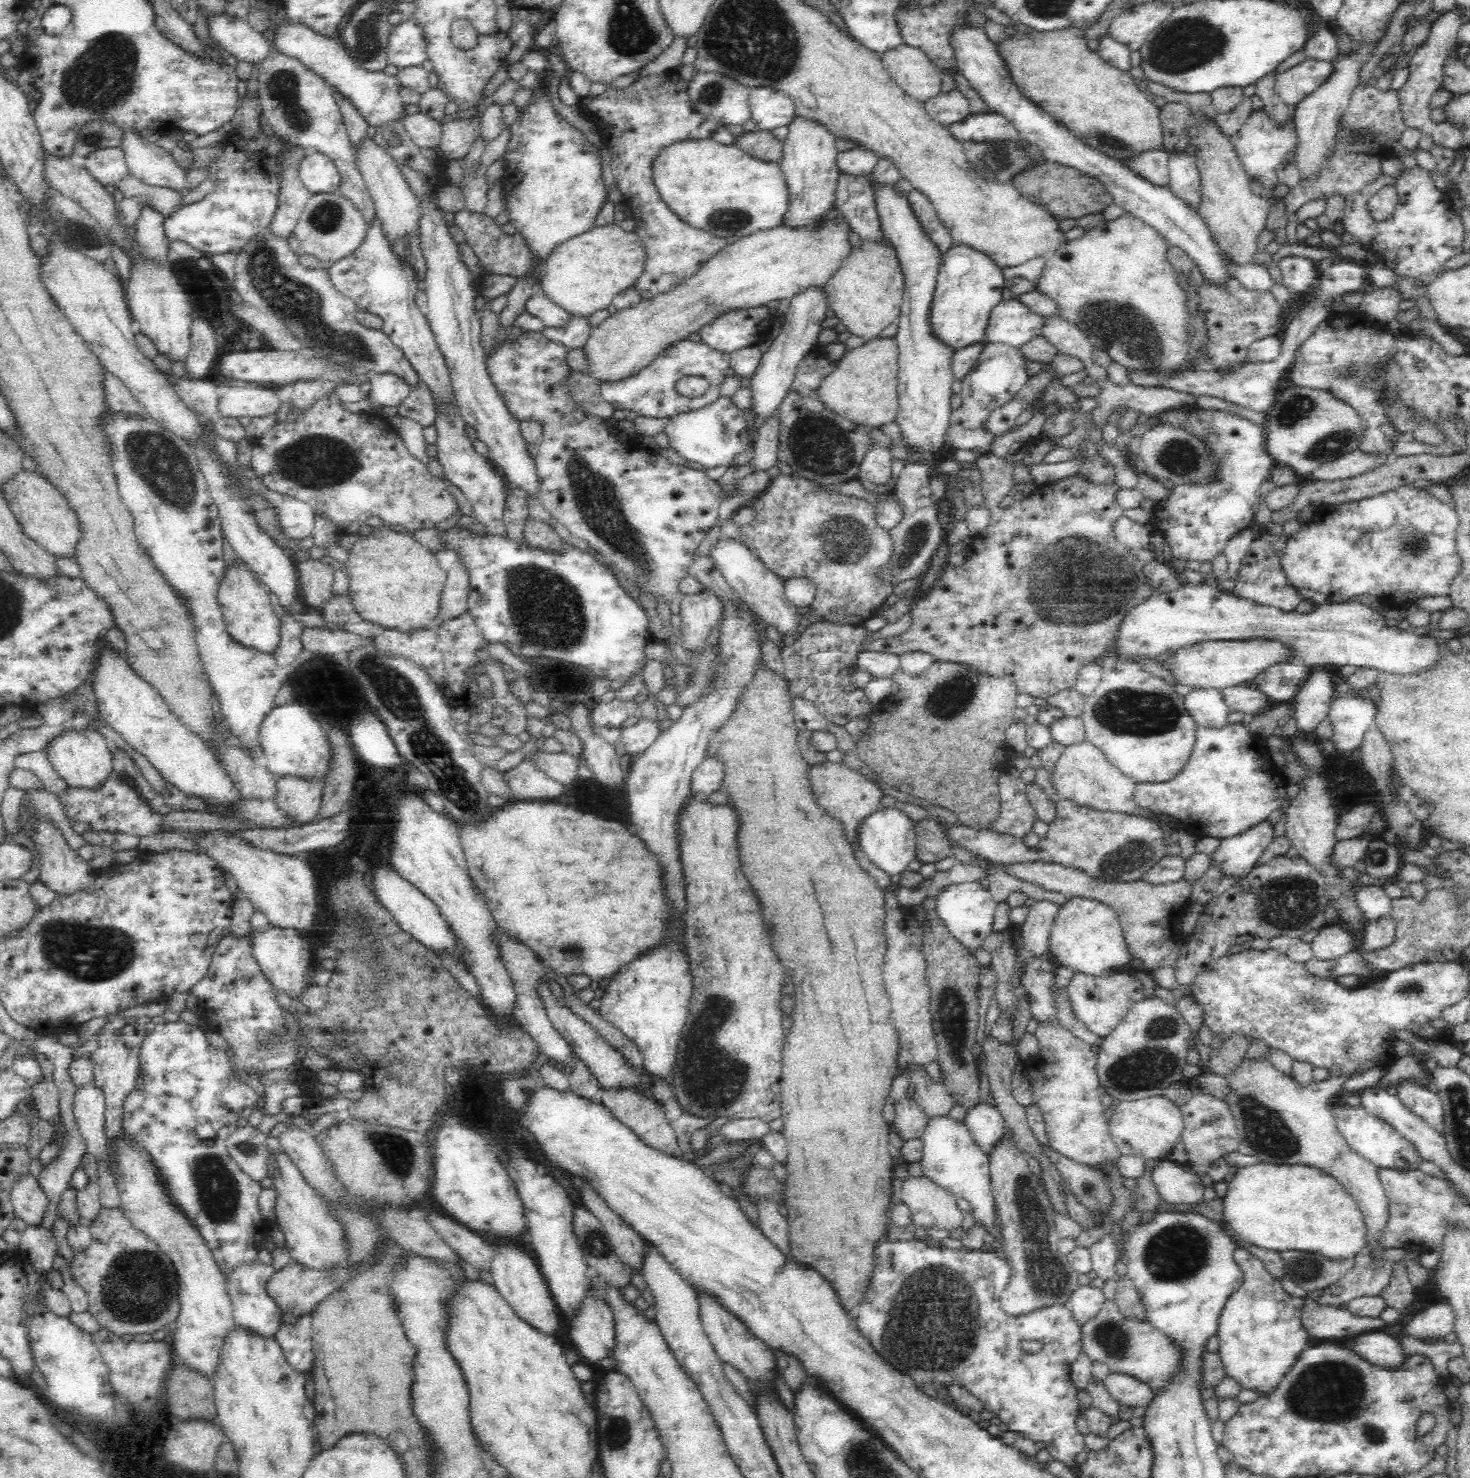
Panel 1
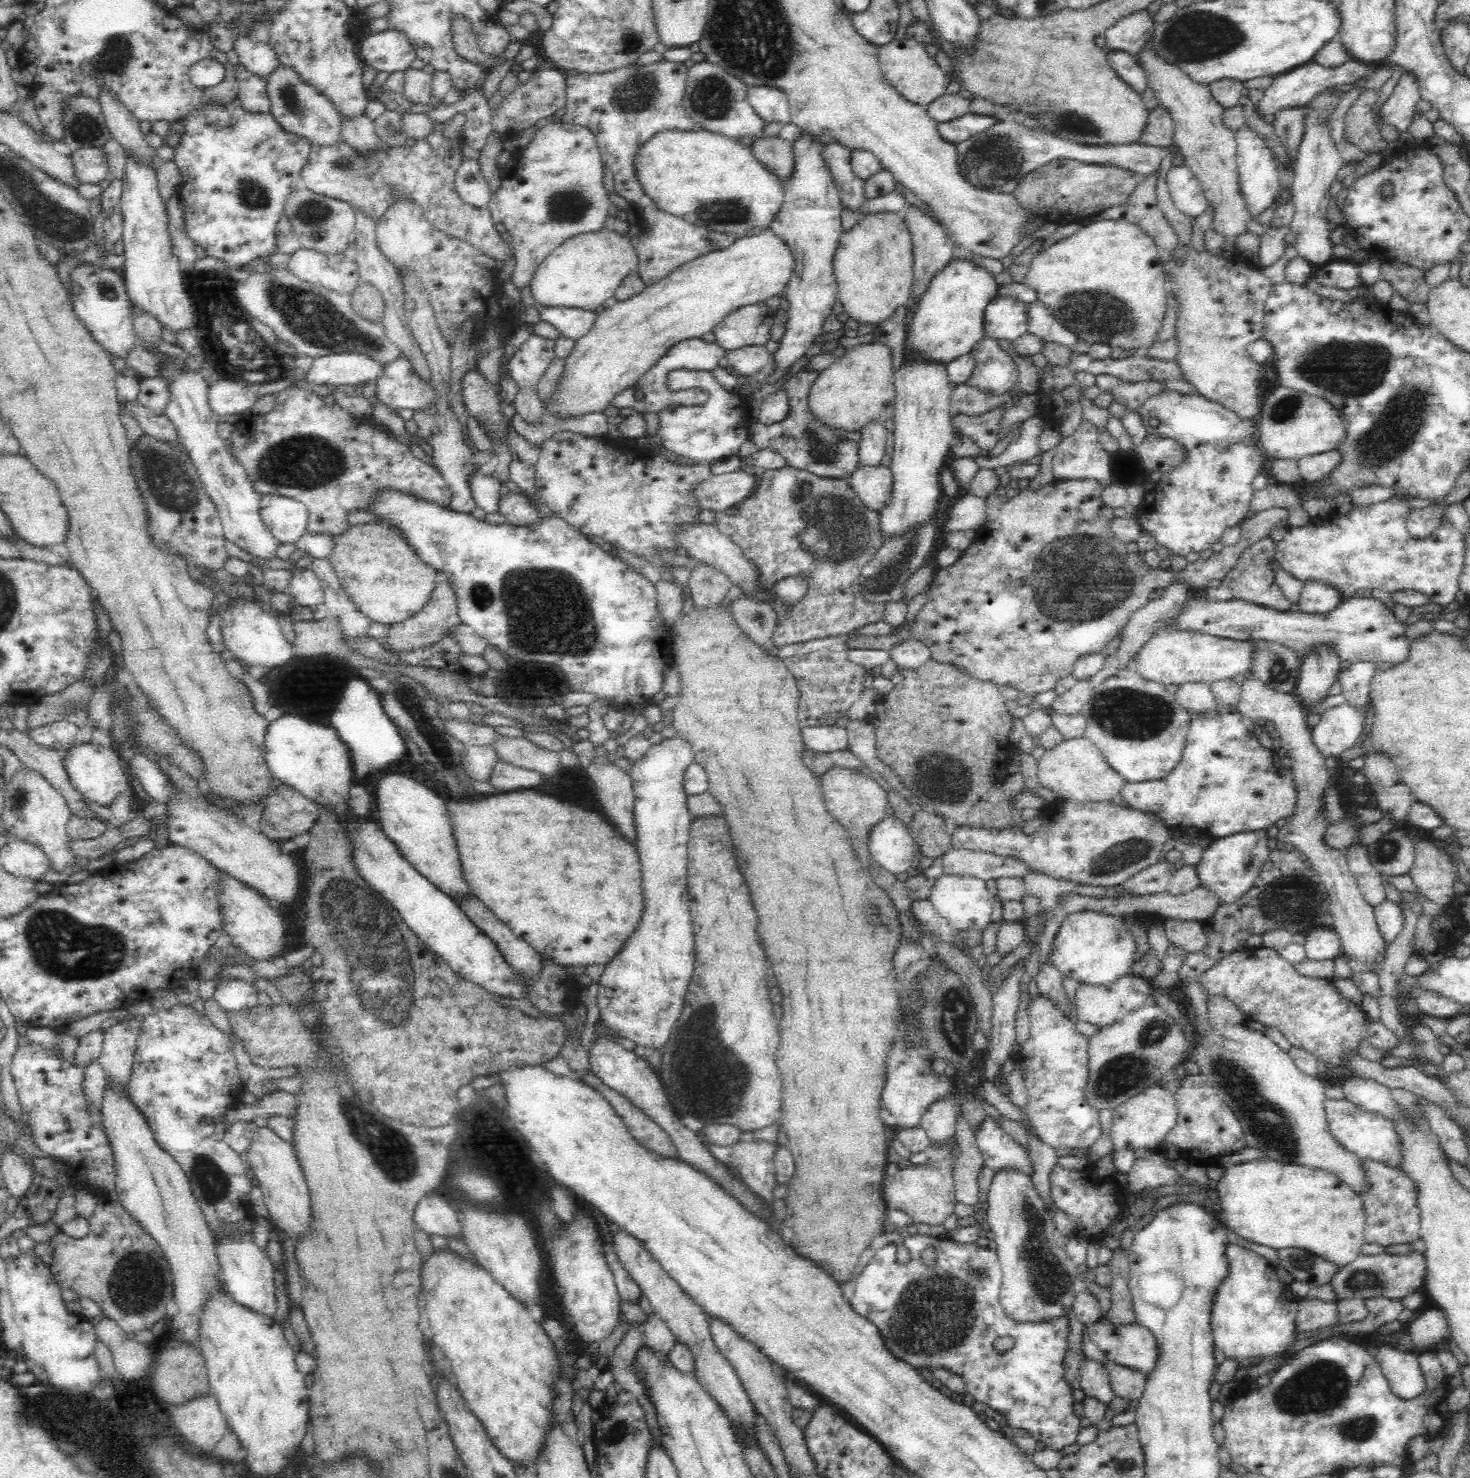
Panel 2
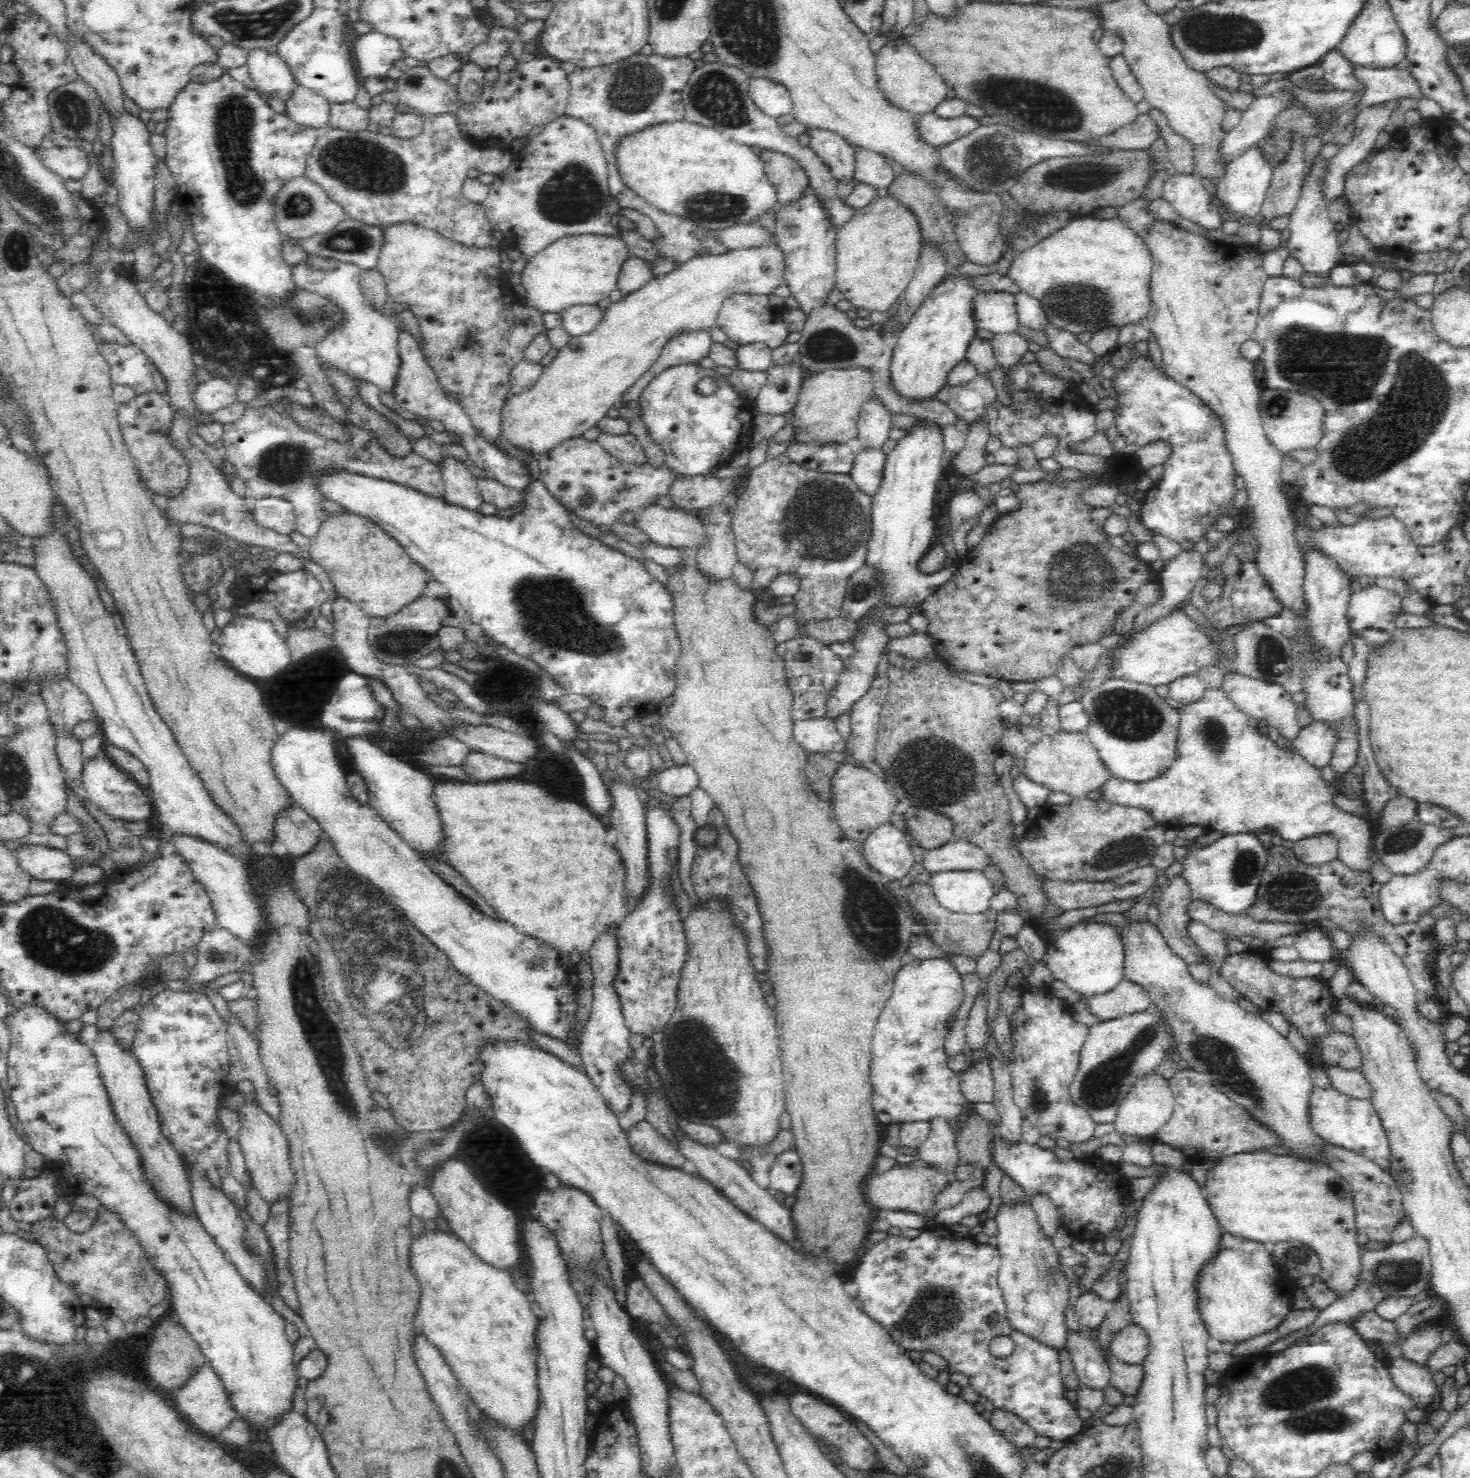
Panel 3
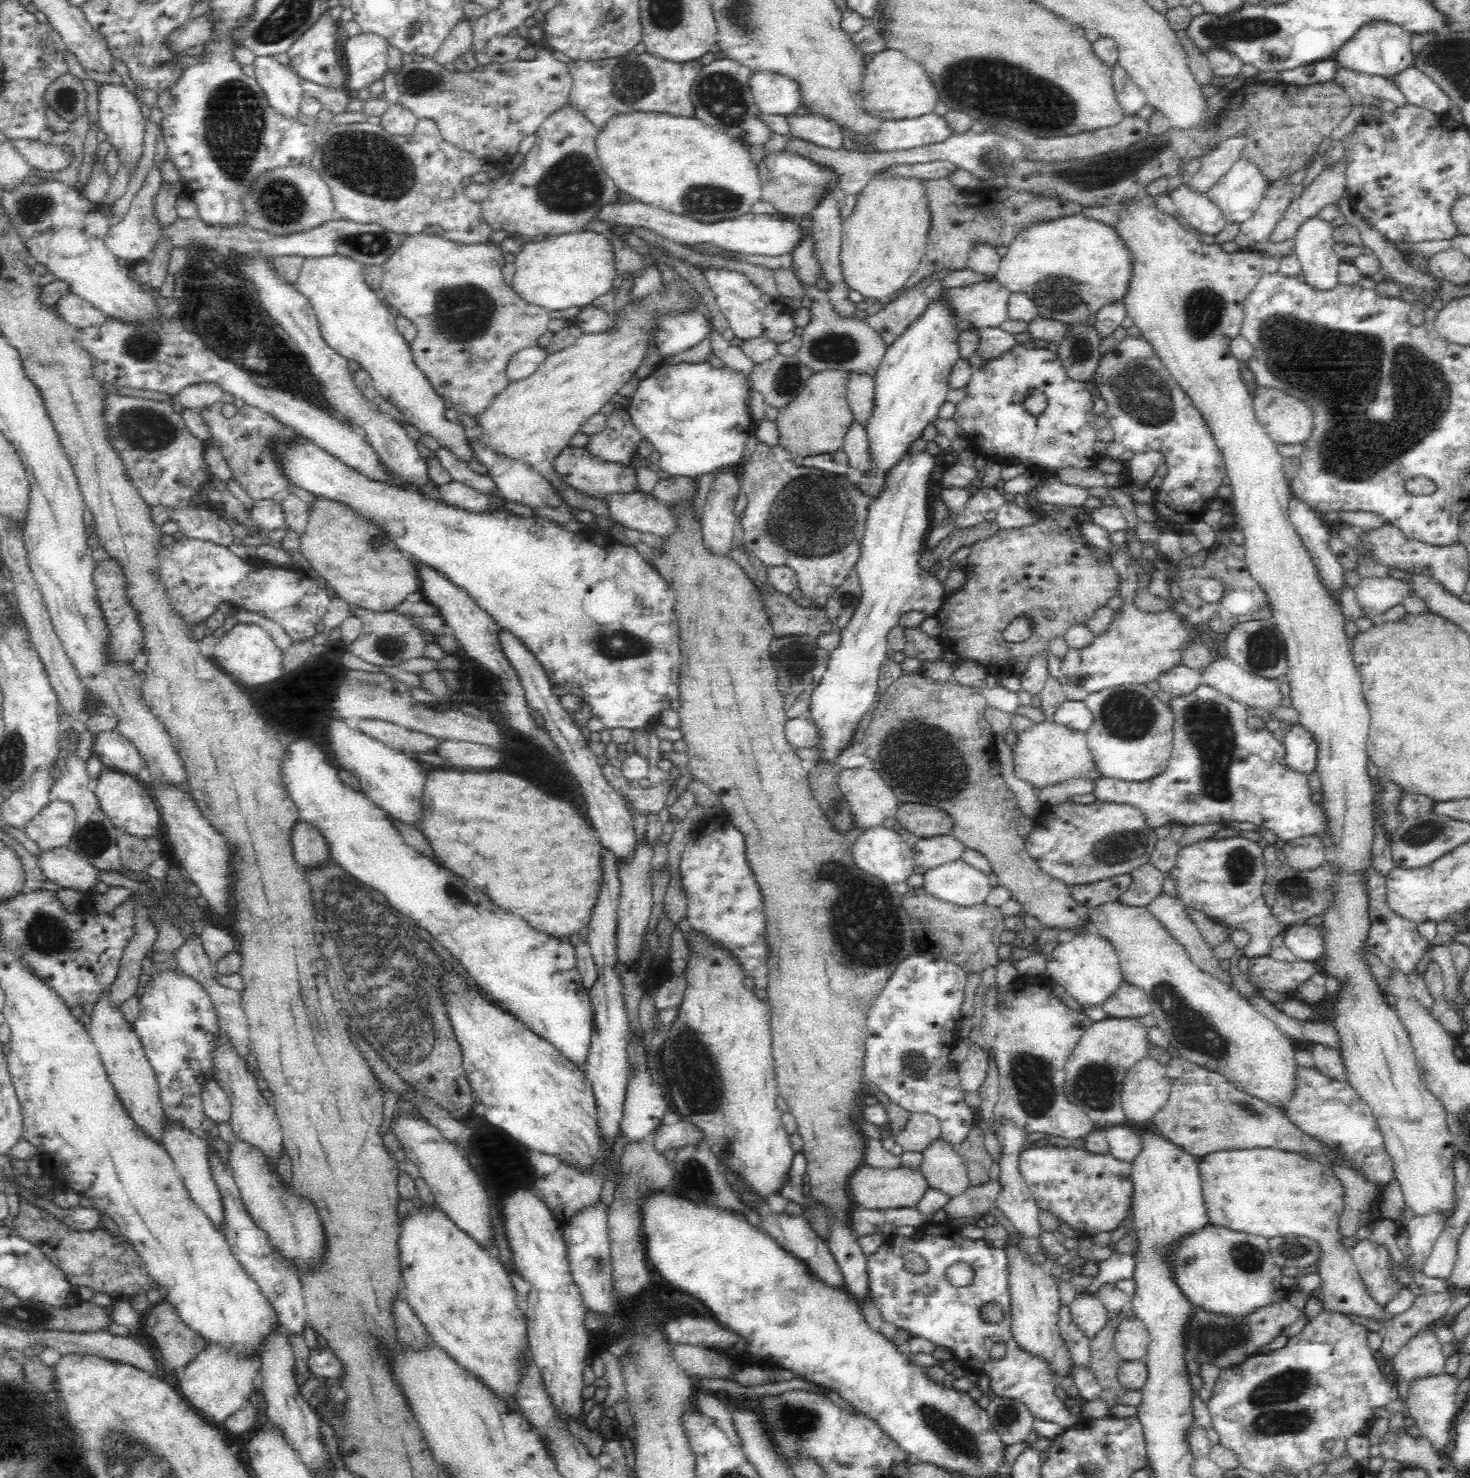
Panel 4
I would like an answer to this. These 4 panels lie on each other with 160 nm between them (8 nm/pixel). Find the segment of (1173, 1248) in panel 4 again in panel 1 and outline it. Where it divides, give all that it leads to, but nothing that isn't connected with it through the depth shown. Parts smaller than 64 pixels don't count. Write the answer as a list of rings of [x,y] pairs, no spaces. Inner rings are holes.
[[[1237,1246],[1233,1259],[1240,1269],[1241,1283],[1228,1295],[1217,1318],[1218,1353],[1226,1377],[1236,1380],[1244,1389],[1263,1395],[1277,1385],[1310,1337],[1301,1325],[1304,1299],[1288,1293],[1282,1281],[1272,1277],[1262,1261],[1245,1247]]]

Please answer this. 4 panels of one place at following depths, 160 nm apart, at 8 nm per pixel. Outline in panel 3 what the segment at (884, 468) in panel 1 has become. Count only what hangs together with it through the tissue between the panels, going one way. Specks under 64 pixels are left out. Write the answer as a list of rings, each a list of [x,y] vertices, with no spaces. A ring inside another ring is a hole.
[[[874,394],[860,405],[860,414],[857,420],[857,437],[865,448],[881,449],[888,440],[891,429],[888,409],[882,399]]]

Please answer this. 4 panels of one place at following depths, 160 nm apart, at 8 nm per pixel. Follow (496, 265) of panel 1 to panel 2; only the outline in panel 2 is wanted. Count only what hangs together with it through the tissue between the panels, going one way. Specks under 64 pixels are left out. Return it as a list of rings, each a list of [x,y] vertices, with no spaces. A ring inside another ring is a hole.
[[[452,116],[446,122],[433,122],[424,138],[403,145],[376,147],[365,151],[354,149],[340,138],[329,145],[312,145],[312,152],[301,174],[301,184],[316,194],[324,194],[347,202],[369,220],[380,220],[390,206],[407,200],[421,209],[428,224],[474,246],[501,264],[511,254],[510,244],[494,228],[495,223],[487,207],[476,207],[464,202],[455,187],[456,172],[464,162],[462,130],[466,117]]]

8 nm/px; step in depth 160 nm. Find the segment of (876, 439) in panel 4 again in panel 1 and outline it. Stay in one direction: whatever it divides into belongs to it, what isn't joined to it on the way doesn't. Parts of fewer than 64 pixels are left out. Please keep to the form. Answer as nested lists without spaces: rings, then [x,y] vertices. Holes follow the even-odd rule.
[[[956,245],[941,257],[934,294],[928,311],[928,326],[933,336],[954,351],[982,343],[993,306],[1002,300],[1004,277],[986,255],[965,245]]]

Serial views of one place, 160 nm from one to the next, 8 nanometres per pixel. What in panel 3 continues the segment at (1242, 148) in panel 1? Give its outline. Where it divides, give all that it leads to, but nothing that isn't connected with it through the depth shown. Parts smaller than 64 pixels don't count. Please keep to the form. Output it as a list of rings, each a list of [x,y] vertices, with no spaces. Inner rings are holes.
[[[1257,146],[1249,148],[1240,158],[1227,164],[1225,171],[1213,181],[1216,188],[1216,198],[1222,208],[1238,218],[1252,218],[1259,214],[1264,202],[1265,192],[1273,177],[1273,167],[1261,156]]]

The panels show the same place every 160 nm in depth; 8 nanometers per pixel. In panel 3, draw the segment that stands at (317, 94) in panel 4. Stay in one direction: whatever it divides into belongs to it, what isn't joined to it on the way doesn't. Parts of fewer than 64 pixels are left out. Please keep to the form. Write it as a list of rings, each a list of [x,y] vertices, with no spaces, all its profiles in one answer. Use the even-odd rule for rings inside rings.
[[[350,100],[350,102],[330,102],[330,114],[328,117],[328,127],[340,127],[344,130],[362,130],[368,127],[369,110],[360,109],[360,106]]]

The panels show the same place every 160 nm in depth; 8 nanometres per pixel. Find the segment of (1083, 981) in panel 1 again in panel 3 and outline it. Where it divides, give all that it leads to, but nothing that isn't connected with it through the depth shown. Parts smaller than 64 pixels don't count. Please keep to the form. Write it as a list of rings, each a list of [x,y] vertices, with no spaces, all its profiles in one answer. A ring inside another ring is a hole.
[[[1122,979],[1115,990],[1107,994],[1086,999],[1090,1013],[1100,1021],[1120,1018],[1127,1014],[1144,1012],[1150,1006],[1150,998],[1142,986]]]

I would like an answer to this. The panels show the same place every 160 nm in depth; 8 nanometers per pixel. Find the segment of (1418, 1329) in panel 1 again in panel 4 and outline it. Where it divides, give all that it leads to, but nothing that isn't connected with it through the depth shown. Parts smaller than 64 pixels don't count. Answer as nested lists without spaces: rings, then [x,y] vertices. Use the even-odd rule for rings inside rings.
[[[1434,1330],[1420,1331],[1399,1348],[1390,1368],[1394,1368],[1393,1373],[1398,1374],[1406,1384],[1416,1378],[1436,1376],[1444,1371],[1442,1345]]]

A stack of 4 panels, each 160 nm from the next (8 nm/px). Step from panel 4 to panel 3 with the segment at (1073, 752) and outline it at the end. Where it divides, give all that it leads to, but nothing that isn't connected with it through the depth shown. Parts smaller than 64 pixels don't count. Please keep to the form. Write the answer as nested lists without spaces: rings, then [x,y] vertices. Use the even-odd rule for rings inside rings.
[[[1056,732],[1040,736],[1038,742],[1029,743],[1025,750],[1024,776],[1048,788],[1050,792],[1066,792],[1072,798],[1084,797],[1090,791],[1098,791],[1111,776],[1099,759],[1099,754],[1085,732]]]

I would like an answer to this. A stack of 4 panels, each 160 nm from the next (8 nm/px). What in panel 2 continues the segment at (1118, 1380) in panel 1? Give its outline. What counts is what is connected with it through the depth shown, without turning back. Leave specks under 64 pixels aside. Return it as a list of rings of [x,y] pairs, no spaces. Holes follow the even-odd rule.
[[[1105,1356],[1103,1363],[1106,1369],[1108,1369],[1115,1396],[1128,1399],[1129,1401],[1140,1398],[1144,1390],[1146,1373],[1129,1366],[1122,1366]]]

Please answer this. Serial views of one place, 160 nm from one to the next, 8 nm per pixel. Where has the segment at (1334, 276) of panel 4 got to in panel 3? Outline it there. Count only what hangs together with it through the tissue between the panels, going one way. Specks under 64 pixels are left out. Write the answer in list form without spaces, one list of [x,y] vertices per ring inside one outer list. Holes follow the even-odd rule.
[[[1316,158],[1316,166],[1312,168],[1306,182],[1302,182],[1300,198],[1296,208],[1290,212],[1290,238],[1288,241],[1289,255],[1294,257],[1303,266],[1303,269],[1310,274],[1316,274],[1320,280],[1330,280],[1330,270],[1341,264],[1339,257],[1339,243],[1336,235],[1335,222],[1329,215],[1329,204],[1321,196],[1319,178],[1323,175],[1323,168],[1327,159]]]

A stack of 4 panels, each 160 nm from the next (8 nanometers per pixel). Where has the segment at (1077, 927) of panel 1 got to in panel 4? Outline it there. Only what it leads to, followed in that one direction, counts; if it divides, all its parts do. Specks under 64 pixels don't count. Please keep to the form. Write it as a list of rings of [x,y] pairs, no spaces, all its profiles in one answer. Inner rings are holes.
[[[1093,929],[1078,932],[1069,942],[1056,946],[1048,958],[1043,976],[1071,1004],[1082,1008],[1102,1007],[1125,982],[1114,947]]]

